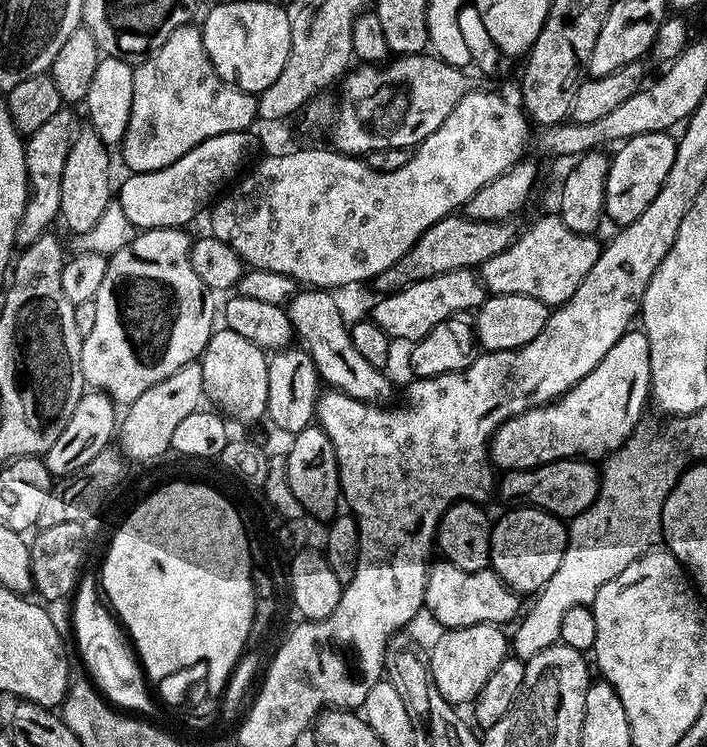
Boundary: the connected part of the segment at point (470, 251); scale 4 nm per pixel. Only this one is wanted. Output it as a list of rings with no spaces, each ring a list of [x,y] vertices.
[[[460,214],[444,216],[434,226],[430,226],[420,235],[420,241],[394,266],[382,270],[374,281],[374,287],[380,294],[391,294],[400,291],[401,288],[409,288],[414,282],[434,278],[438,274],[446,274],[450,270],[462,270],[464,268],[475,269],[502,250],[515,240],[518,230],[511,221],[498,223],[484,223],[471,220]]]

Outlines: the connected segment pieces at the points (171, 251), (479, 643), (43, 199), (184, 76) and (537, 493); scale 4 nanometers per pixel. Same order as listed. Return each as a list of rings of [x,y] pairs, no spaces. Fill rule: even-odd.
[[[149,228],[133,235],[132,241],[126,246],[122,246],[122,250],[113,252],[111,256],[107,257],[108,269],[95,297],[94,330],[90,330],[90,334],[82,337],[80,361],[85,385],[89,389],[106,393],[117,405],[127,406],[134,403],[138,394],[146,394],[146,390],[150,390],[150,386],[162,382],[162,378],[170,378],[170,374],[174,374],[174,370],[199,361],[200,357],[204,355],[204,347],[208,345],[208,339],[212,336],[214,325],[218,320],[218,304],[212,301],[213,293],[202,282],[202,278],[198,278],[194,266],[190,264],[193,237],[187,236],[186,233],[184,228]]]
[[[479,624],[478,626],[462,626],[461,628],[450,628],[441,631],[440,637],[432,644],[432,653],[427,653],[426,659],[428,668],[432,671],[434,678],[434,686],[438,686],[438,694],[442,694],[442,698],[446,698],[446,702],[450,702],[453,706],[471,705],[476,699],[478,690],[482,690],[482,686],[486,686],[486,681],[490,679],[490,674],[494,674],[494,670],[498,670],[505,656],[510,652],[510,640],[506,635],[505,629],[498,624]]]
[[[62,106],[58,114],[52,115],[43,126],[38,126],[27,137],[24,153],[26,154],[26,170],[28,171],[28,201],[24,216],[20,219],[20,228],[16,231],[16,243],[24,249],[38,237],[45,235],[52,223],[57,223],[62,202],[62,170],[66,170],[66,156],[70,154],[70,146],[74,142],[78,125],[71,107]]]
[[[189,22],[183,24],[178,30],[174,30],[174,34],[170,34],[170,38],[166,38],[163,46],[156,49],[155,52],[143,57],[139,61],[138,66],[134,68],[134,102],[130,102],[130,126],[126,126],[126,134],[124,135],[124,143],[119,145],[118,152],[124,155],[124,164],[128,167],[129,173],[133,172],[153,172],[154,170],[162,170],[162,166],[170,166],[170,162],[178,162],[178,158],[182,158],[182,154],[186,154],[190,150],[194,150],[194,146],[198,146],[202,142],[206,142],[206,138],[214,138],[218,134],[226,134],[227,132],[243,132],[253,127],[252,123],[257,123],[256,101],[257,97],[250,92],[242,92],[239,88],[235,88],[232,84],[227,84],[221,76],[214,70],[214,66],[210,62],[210,58],[206,54],[206,46],[204,45],[204,34],[199,27],[195,28],[195,23]]]
[[[555,460],[526,472],[505,471],[498,480],[498,496],[508,506],[535,506],[561,518],[582,514],[595,502],[600,493],[602,472],[587,460]]]

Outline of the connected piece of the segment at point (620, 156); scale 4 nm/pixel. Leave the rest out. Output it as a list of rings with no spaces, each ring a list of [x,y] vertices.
[[[647,132],[632,136],[617,147],[620,149],[609,159],[606,174],[604,214],[609,221],[612,219],[616,226],[634,222],[654,202],[662,182],[666,182],[666,174],[670,174],[670,166],[674,166],[676,141],[677,137],[668,132]]]

